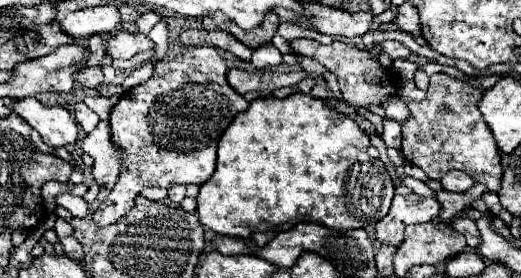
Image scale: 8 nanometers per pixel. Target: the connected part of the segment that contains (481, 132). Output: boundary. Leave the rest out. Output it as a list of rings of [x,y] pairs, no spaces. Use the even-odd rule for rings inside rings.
[[[438,73],[430,77],[430,87],[426,95],[428,97],[424,101],[408,105],[412,117],[402,123],[404,157],[412,165],[420,167],[430,179],[440,181],[448,171],[460,169],[468,173],[476,183],[486,185],[488,191],[498,193],[502,165],[498,147],[494,145],[494,137],[490,135],[490,129],[486,127],[478,111],[478,99],[482,97],[482,93],[478,89],[462,89],[462,81]],[[444,105],[448,109],[444,109]]]

